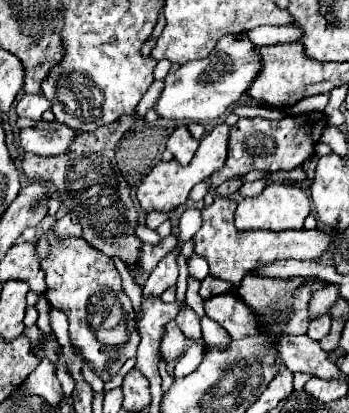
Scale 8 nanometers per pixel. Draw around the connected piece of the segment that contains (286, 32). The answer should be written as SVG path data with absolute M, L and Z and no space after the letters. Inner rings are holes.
M287 24L287 26L257 26L247 32L249 40L261 48L271 44L283 44L283 42L295 42L301 36L301 28Z

